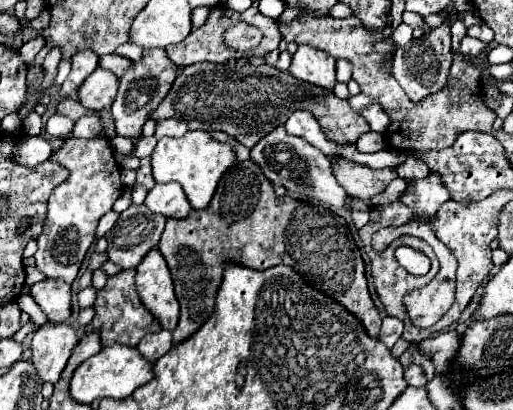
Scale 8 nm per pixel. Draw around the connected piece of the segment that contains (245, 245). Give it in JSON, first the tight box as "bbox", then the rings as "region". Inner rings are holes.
{"bbox":[158,161,382,345],"region":[[[240,161],[240,165],[236,165],[236,169],[230,169],[222,177],[212,203],[202,213],[206,213],[210,223],[200,219],[198,211],[182,221],[168,219],[162,239],[160,239],[160,245],[158,245],[160,253],[164,251],[162,255],[170,267],[170,273],[174,279],[174,291],[176,291],[176,297],[180,303],[180,321],[172,333],[174,345],[190,339],[212,315],[216,293],[218,293],[218,287],[220,287],[222,275],[224,275],[224,263],[238,263],[238,265],[252,267],[252,269],[268,269],[268,267],[274,267],[280,263],[290,265],[298,275],[304,277],[304,281],[308,281],[308,285],[312,285],[326,297],[338,301],[344,309],[348,309],[354,317],[358,317],[360,323],[364,325],[366,333],[372,339],[378,339],[382,317],[378,315],[378,311],[370,299],[362,255],[360,255],[360,251],[346,227],[346,221],[342,217],[330,213],[328,209],[314,207],[314,205],[308,205],[302,201],[294,201],[292,197],[276,197],[272,183],[264,177],[262,169],[254,161]]]}

